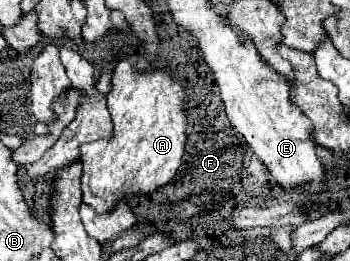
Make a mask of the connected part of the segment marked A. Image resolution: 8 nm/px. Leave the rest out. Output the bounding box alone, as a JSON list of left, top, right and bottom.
[77,59,187,215]

